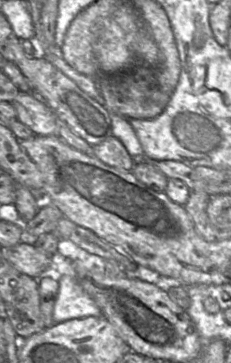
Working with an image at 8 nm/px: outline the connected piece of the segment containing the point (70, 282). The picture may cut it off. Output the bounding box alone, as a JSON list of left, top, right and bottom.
[53,274,103,324]

